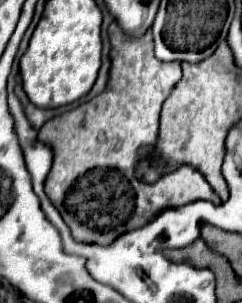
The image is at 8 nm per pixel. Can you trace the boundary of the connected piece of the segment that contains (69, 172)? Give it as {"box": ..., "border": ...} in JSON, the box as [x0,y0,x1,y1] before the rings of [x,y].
{"box":[39,24,221,246],"border":[[[117,24],[111,26],[111,78],[107,84],[107,90],[95,98],[91,98],[85,104],[79,104],[77,108],[63,112],[49,122],[45,122],[39,130],[39,138],[53,148],[55,160],[53,168],[49,172],[49,178],[45,180],[45,192],[49,194],[49,200],[53,206],[61,212],[65,224],[71,228],[73,238],[85,244],[103,244],[107,246],[117,236],[143,226],[145,222],[153,220],[159,210],[183,206],[189,202],[203,200],[209,202],[221,202],[219,196],[213,192],[209,182],[191,166],[179,166],[175,172],[165,174],[155,184],[145,184],[135,178],[135,166],[139,162],[139,148],[151,148],[155,142],[155,134],[159,130],[159,114],[165,98],[169,96],[169,90],[177,84],[181,78],[181,62],[161,62],[153,54],[153,38],[151,30],[147,30],[143,36],[129,36],[125,34]]]}

